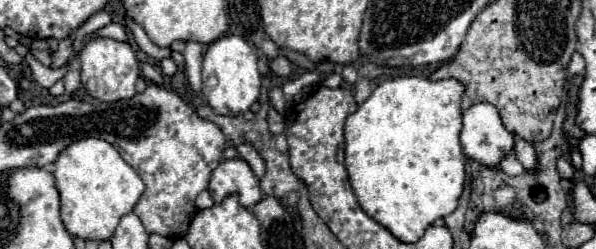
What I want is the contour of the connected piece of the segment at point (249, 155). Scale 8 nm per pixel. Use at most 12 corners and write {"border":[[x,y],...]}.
{"border":[[251,144],[237,146],[237,158],[245,160],[261,178],[265,162]]}

